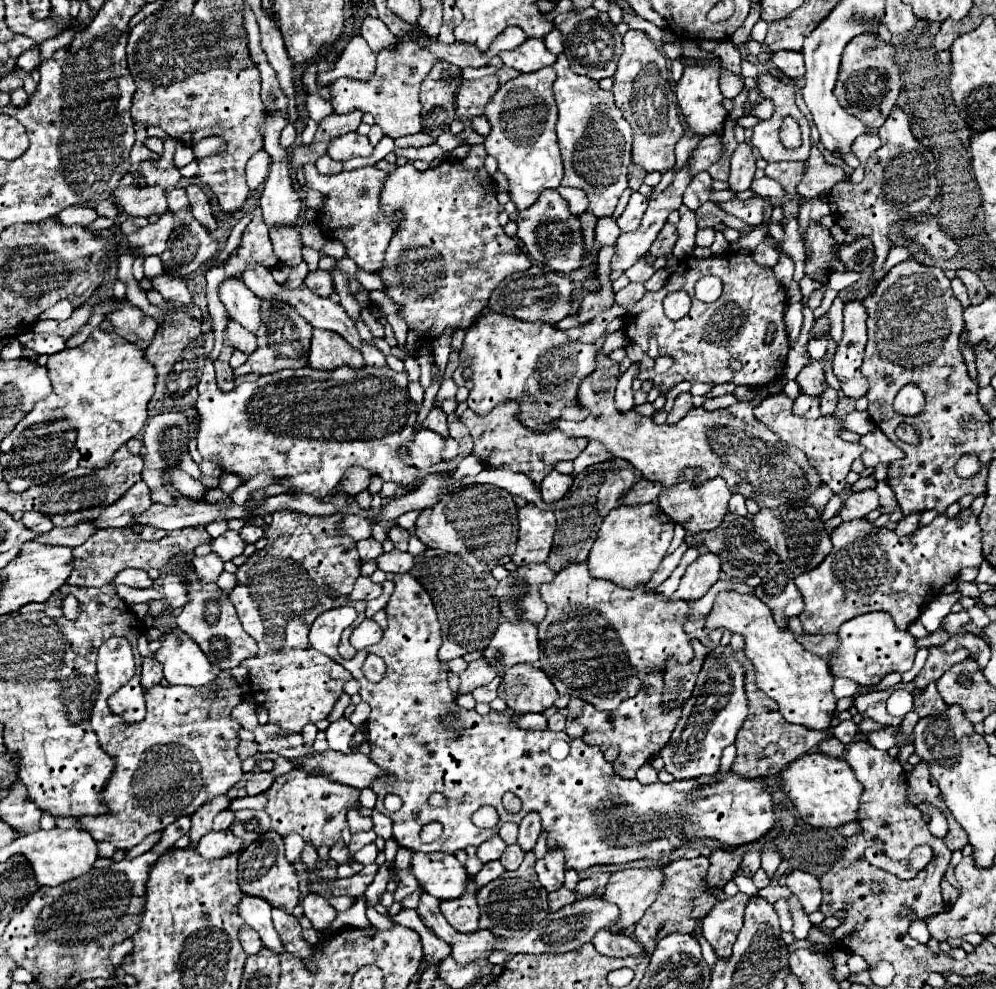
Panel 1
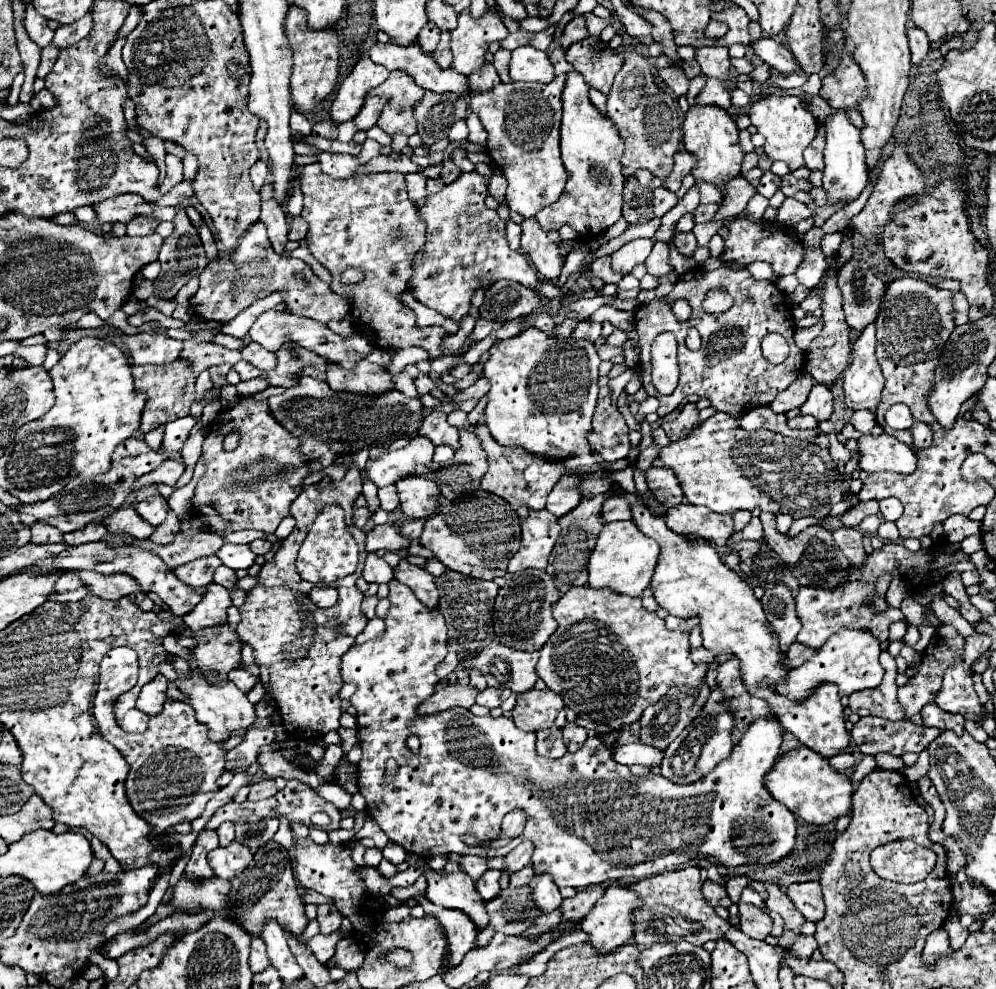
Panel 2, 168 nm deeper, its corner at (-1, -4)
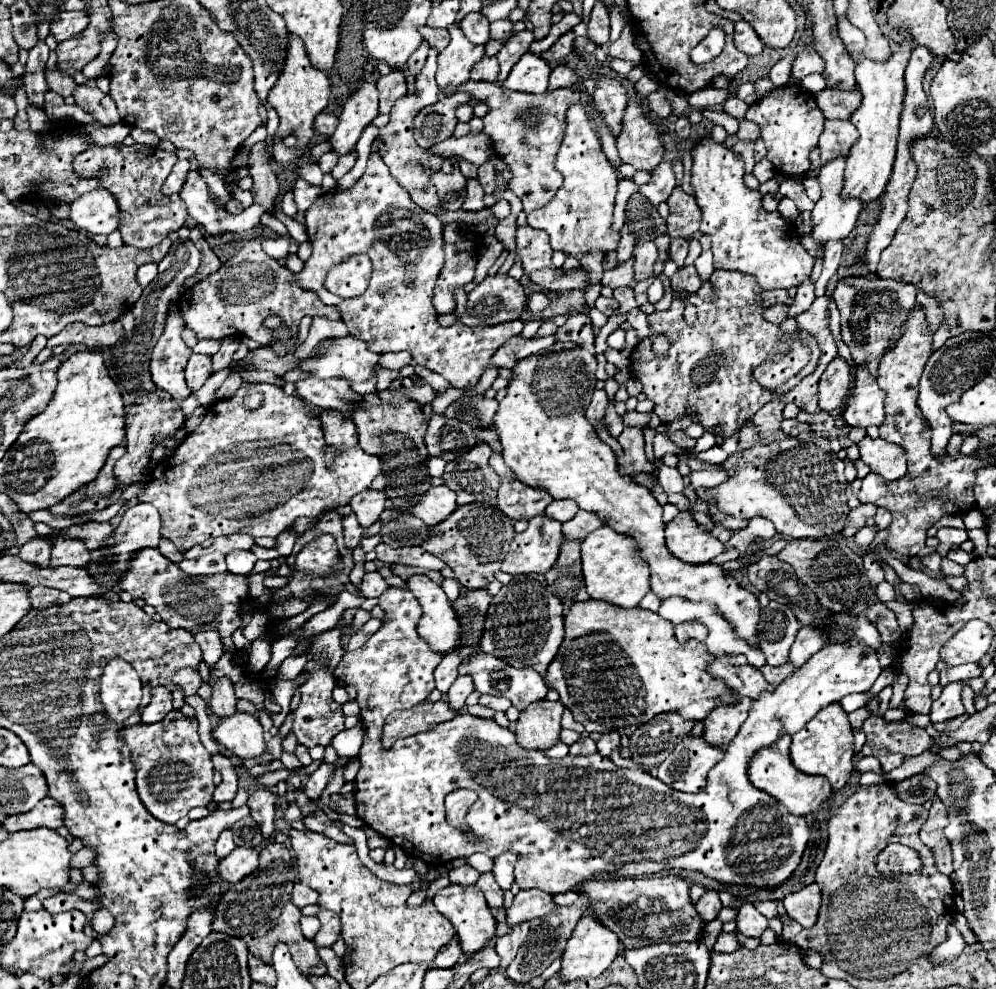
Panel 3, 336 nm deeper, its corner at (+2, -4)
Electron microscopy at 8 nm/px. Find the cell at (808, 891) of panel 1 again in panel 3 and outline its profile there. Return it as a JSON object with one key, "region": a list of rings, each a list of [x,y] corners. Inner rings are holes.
{"region":[[[816,884],[804,886],[800,892],[794,892],[784,898],[784,908],[788,916],[804,928],[814,926],[820,910],[820,888]]]}

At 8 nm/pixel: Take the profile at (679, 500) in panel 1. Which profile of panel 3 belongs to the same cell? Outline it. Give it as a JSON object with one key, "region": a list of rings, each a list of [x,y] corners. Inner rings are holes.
{"region":[[[680,512],[666,526],[668,550],[688,564],[706,564],[724,550],[724,544],[712,538],[710,532],[700,532],[690,512]]]}

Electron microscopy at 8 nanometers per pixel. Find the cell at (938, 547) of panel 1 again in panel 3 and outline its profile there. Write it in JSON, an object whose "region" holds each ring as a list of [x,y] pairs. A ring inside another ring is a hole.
{"region":[[[816,626],[800,628],[798,638],[790,650],[790,662],[794,664],[794,668],[800,668],[802,662],[806,662],[806,658],[810,658],[818,650],[822,650],[824,642],[826,642],[826,638],[822,634],[822,628],[816,628]]]}

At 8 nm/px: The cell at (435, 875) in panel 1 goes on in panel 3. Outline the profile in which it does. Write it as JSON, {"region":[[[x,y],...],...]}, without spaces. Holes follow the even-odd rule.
{"region":[[[450,884],[442,890],[438,890],[438,894],[432,898],[432,902],[434,902],[436,910],[452,922],[456,936],[458,936],[458,942],[460,942],[460,948],[462,948],[466,958],[472,958],[476,952],[486,948],[488,942],[496,936],[496,918],[476,886],[462,890],[462,886]]]}

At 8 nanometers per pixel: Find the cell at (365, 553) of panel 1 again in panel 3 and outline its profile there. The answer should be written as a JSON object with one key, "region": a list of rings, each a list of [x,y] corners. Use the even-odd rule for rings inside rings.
{"region":[[[370,572],[362,580],[362,594],[366,598],[378,598],[386,588],[388,588],[388,584],[378,572]]]}

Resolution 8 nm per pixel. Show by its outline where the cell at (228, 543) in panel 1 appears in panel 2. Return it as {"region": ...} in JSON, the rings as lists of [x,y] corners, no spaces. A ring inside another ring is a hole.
{"region":[[[223,544],[217,556],[225,566],[233,570],[249,568],[255,562],[255,554],[249,550],[249,546],[239,546],[239,544]]]}

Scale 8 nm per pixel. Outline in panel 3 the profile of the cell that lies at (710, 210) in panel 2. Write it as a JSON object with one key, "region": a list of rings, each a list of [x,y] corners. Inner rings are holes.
{"region":[[[676,186],[668,198],[668,206],[670,206],[670,216],[666,220],[668,234],[680,236],[680,238],[692,236],[698,230],[700,218],[702,218],[694,198],[686,194],[680,186]]]}

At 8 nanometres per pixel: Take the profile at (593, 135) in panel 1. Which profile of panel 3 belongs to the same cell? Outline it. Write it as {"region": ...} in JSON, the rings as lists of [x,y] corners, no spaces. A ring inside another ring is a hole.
{"region":[[[574,104],[568,110],[566,136],[556,154],[556,170],[564,176],[554,200],[528,214],[528,226],[548,232],[552,250],[560,250],[566,256],[582,258],[588,252],[612,252],[618,248],[620,232],[612,230],[612,212],[618,186],[618,172],[602,152],[600,140],[592,130],[592,120],[582,108]]]}

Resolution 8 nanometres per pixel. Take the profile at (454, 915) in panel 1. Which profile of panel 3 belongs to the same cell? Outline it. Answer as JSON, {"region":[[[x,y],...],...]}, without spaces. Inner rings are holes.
{"region":[[[452,938],[436,956],[434,966],[436,968],[454,968],[462,956],[462,950],[458,950],[458,938]]]}

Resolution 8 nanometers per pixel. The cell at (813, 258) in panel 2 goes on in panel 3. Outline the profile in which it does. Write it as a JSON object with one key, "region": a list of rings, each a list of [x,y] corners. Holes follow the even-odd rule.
{"region":[[[808,278],[806,282],[802,282],[802,286],[798,286],[798,292],[796,292],[796,296],[794,296],[794,304],[788,308],[788,316],[790,316],[790,318],[796,318],[798,314],[810,310],[814,298],[816,298],[816,296],[814,296],[814,284],[812,284],[812,280]]]}

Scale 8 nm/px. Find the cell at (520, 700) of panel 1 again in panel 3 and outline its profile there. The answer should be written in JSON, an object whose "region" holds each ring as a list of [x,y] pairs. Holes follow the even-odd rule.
{"region":[[[542,700],[534,702],[534,706],[528,706],[516,722],[518,744],[526,750],[538,752],[552,748],[560,738],[562,712],[564,712],[562,702]]]}

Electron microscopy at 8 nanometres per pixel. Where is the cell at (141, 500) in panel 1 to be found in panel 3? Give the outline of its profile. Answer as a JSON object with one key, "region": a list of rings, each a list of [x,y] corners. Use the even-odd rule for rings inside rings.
{"region":[[[60,538],[52,548],[50,566],[52,568],[58,568],[58,566],[84,568],[88,564],[88,558],[90,558],[90,552],[86,550],[86,546],[82,546],[82,542],[72,538]]]}

